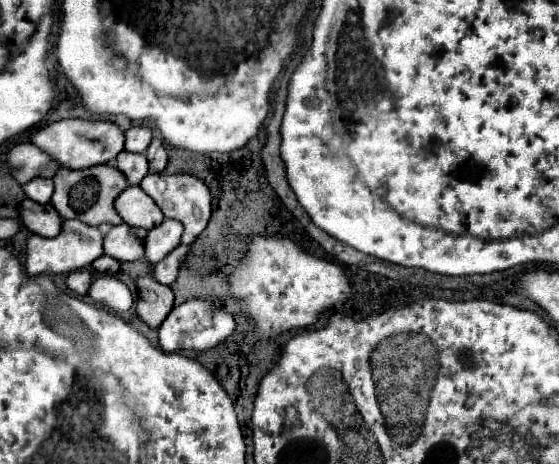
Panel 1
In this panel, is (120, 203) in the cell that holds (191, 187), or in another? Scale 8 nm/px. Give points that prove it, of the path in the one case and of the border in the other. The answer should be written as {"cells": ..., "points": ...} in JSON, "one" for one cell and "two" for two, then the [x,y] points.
{"cells":"two","points":[[139,185],[143,192],[148,194],[155,201],[155,204],[161,208],[161,212],[163,212],[166,219]]}

